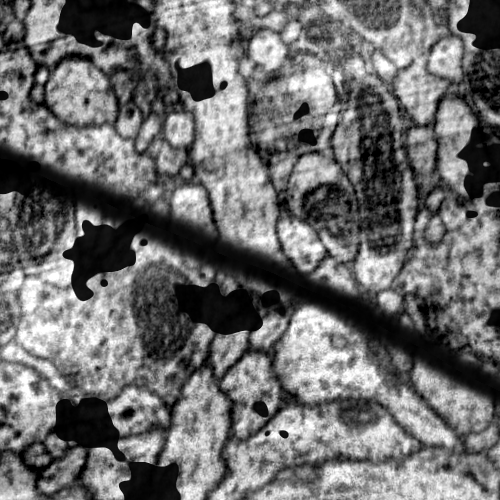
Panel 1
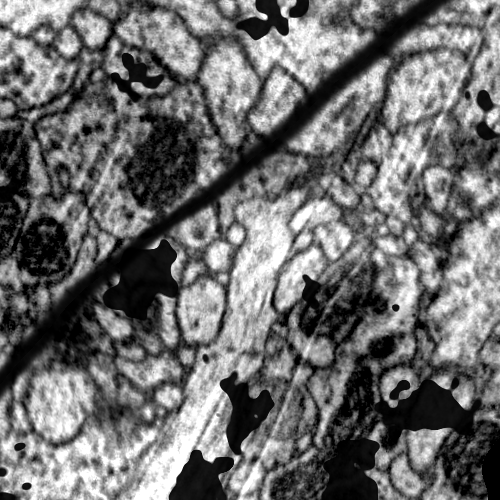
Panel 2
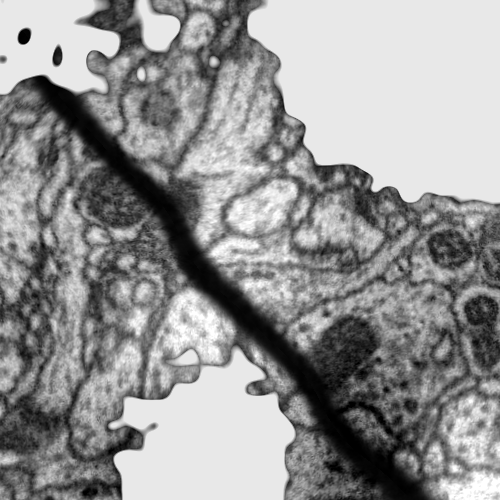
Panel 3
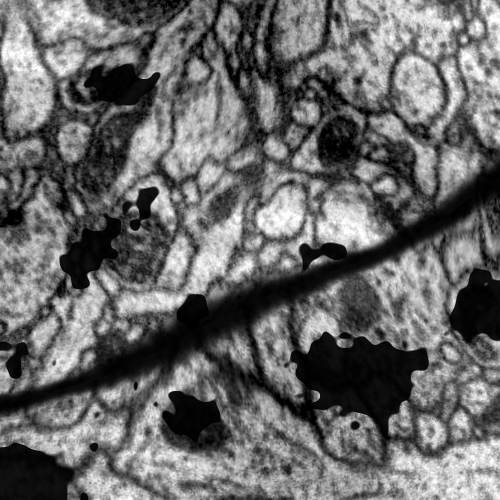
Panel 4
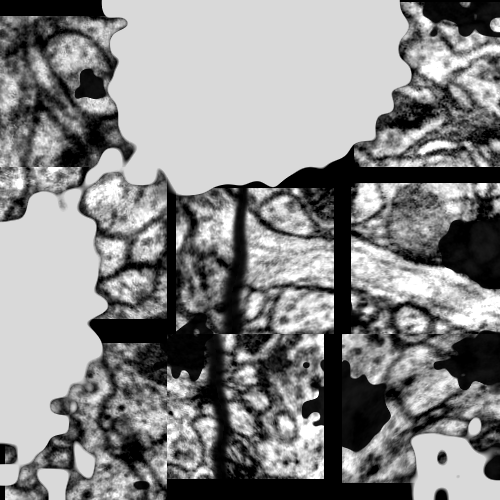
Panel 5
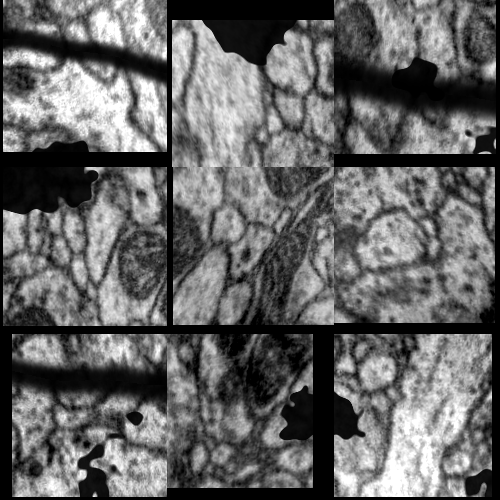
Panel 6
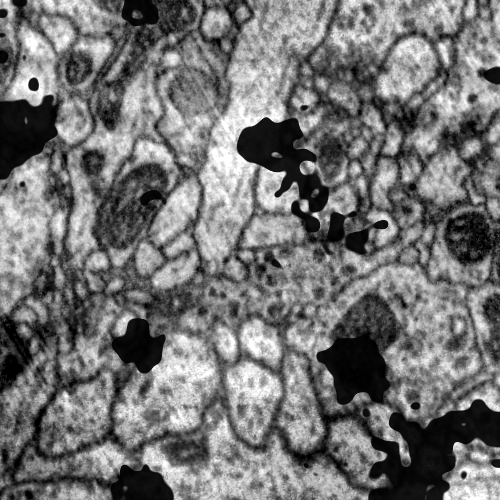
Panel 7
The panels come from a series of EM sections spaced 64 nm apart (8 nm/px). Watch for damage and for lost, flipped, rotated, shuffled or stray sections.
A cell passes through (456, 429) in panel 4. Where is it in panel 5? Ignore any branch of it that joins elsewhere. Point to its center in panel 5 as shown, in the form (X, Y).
(60, 459)

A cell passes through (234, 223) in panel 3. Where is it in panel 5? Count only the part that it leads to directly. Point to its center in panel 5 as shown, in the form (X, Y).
(296, 311)

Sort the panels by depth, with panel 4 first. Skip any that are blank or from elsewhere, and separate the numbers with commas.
4, 3, 7, 2, 6, 1, 5

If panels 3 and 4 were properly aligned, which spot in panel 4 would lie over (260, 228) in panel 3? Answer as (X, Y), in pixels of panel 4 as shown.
(285, 227)

